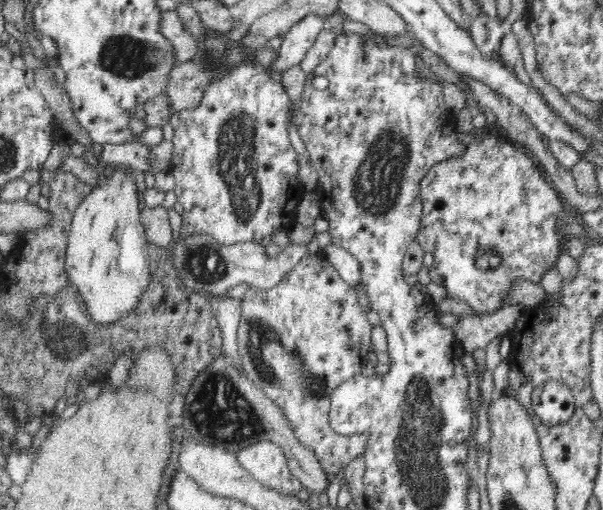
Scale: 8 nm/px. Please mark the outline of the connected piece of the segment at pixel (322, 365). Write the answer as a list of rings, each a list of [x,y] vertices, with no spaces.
[[[322,254],[307,255],[302,257],[291,269],[283,275],[281,281],[269,289],[260,289],[256,287],[248,288],[241,300],[241,323],[239,323],[239,330],[237,331],[238,341],[238,354],[241,356],[241,365],[243,365],[246,376],[257,386],[263,390],[263,393],[283,412],[283,415],[288,419],[288,423],[293,428],[295,437],[299,438],[299,441],[314,452],[321,468],[327,473],[337,474],[343,467],[358,455],[363,455],[368,433],[361,433],[358,435],[339,435],[335,433],[329,423],[330,412],[330,395],[333,393],[335,387],[341,385],[345,380],[350,380],[355,375],[360,375],[361,365],[367,363],[369,353],[373,353],[373,346],[371,343],[371,333],[373,326],[367,320],[366,311],[361,308],[359,301],[357,300],[357,288],[343,281],[343,278],[337,273],[337,270],[327,261],[327,258]]]

